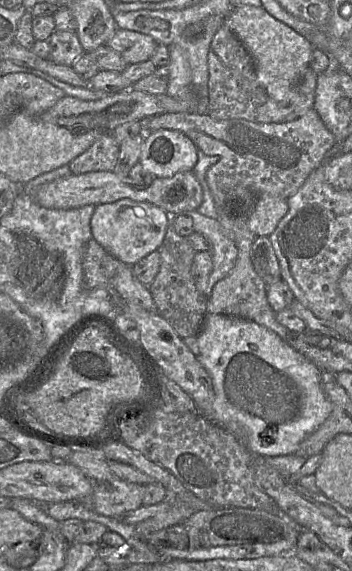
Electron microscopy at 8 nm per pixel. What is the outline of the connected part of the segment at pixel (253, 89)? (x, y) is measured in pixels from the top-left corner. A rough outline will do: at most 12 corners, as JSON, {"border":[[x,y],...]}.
{"border":[[223,23],[208,53],[208,114],[286,123],[313,109],[309,67],[283,102]]}

